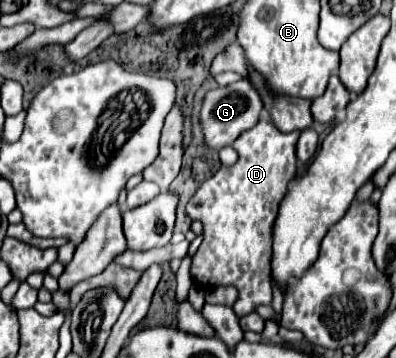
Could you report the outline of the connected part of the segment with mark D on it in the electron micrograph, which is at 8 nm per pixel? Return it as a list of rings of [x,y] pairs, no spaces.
[[[263,114],[251,130],[241,132],[233,142],[239,160],[233,166],[221,166],[197,188],[187,204],[191,220],[203,222],[205,236],[193,256],[191,276],[203,290],[209,290],[209,286],[237,286],[239,300],[233,306],[237,316],[253,312],[257,304],[271,304],[271,226],[287,184],[297,170],[295,144],[299,134],[279,132]]]

